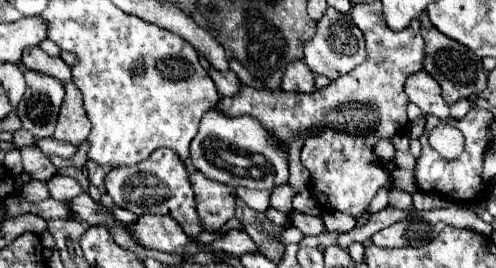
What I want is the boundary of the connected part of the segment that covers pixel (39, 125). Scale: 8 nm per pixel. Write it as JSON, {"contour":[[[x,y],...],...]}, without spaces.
{"contour":[[[25,72],[27,92],[17,106],[17,116],[25,130],[37,138],[53,136],[59,106],[63,102],[63,84],[47,74]]]}

